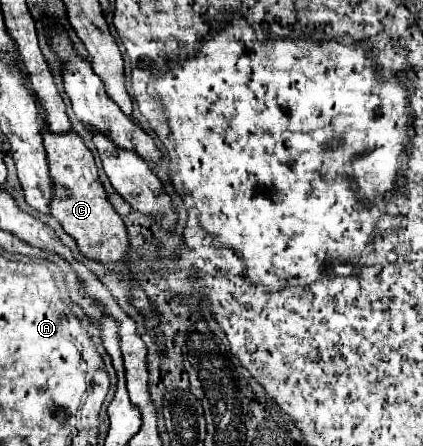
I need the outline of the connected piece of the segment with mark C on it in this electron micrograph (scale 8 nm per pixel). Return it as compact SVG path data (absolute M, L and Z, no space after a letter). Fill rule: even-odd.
M45 133L43 143L47 149L49 169L53 177L53 189L55 197L49 203L51 215L63 225L65 233L75 239L81 253L85 253L87 259L97 263L127 263L127 245L129 235L123 219L119 213L111 207L107 199L107 191L103 189L97 167L93 161L91 151L85 147L83 139L77 133L65 133L65 135L53 135Z

